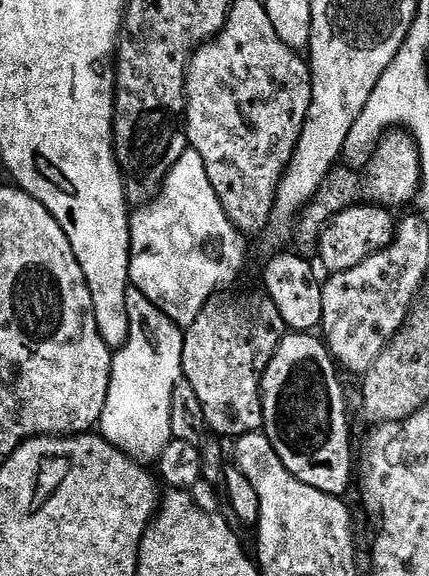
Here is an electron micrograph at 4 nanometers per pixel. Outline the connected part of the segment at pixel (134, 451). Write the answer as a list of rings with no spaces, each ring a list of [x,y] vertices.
[[[129,287],[126,291],[125,307],[129,321],[128,339],[114,352],[110,385],[102,407],[98,430],[113,447],[134,462],[153,465],[173,439],[171,431],[172,387],[182,371],[184,330],[172,320],[168,312],[157,309],[148,298],[137,289]]]

